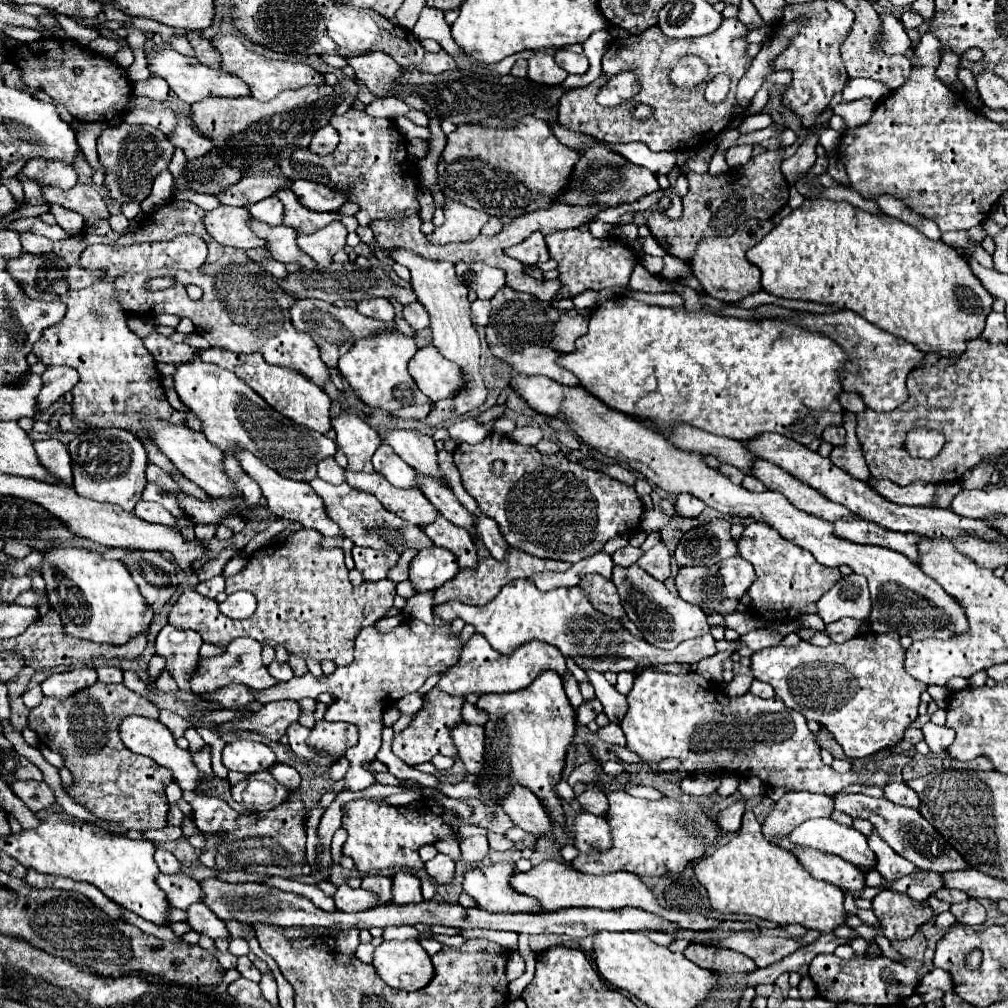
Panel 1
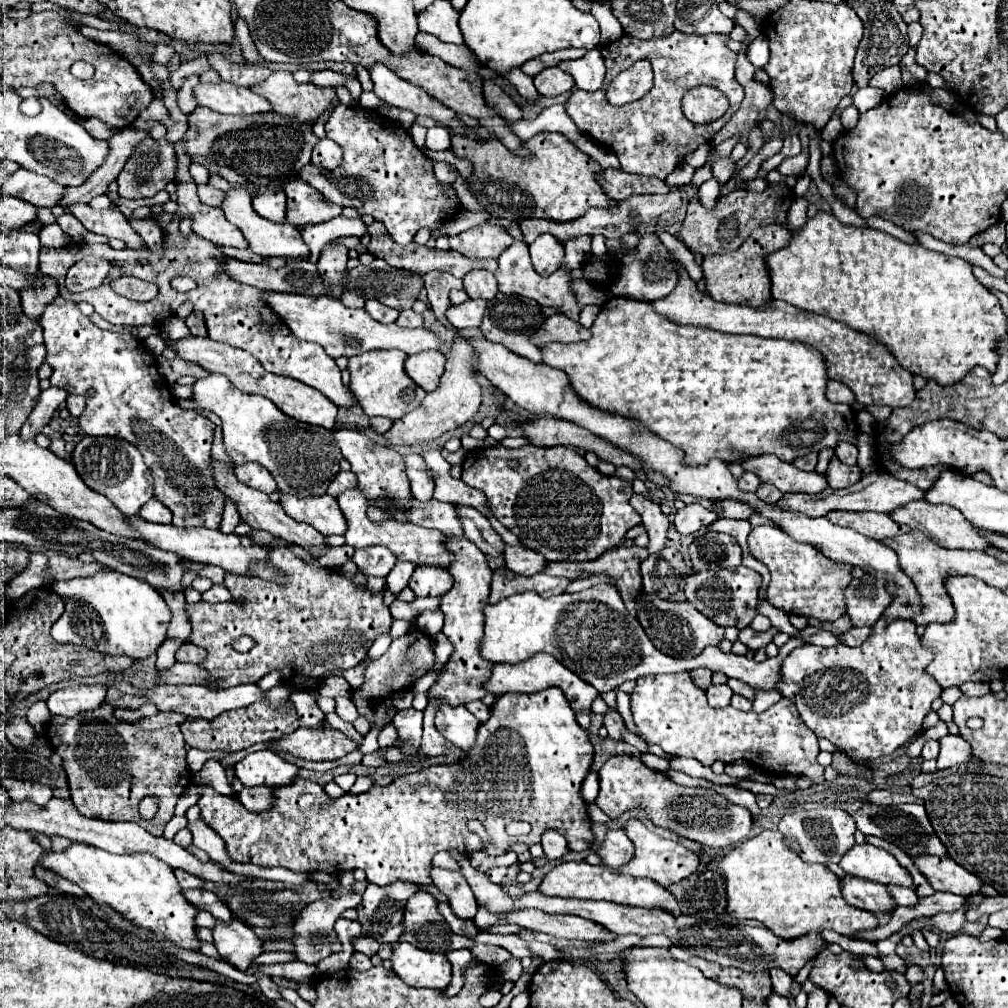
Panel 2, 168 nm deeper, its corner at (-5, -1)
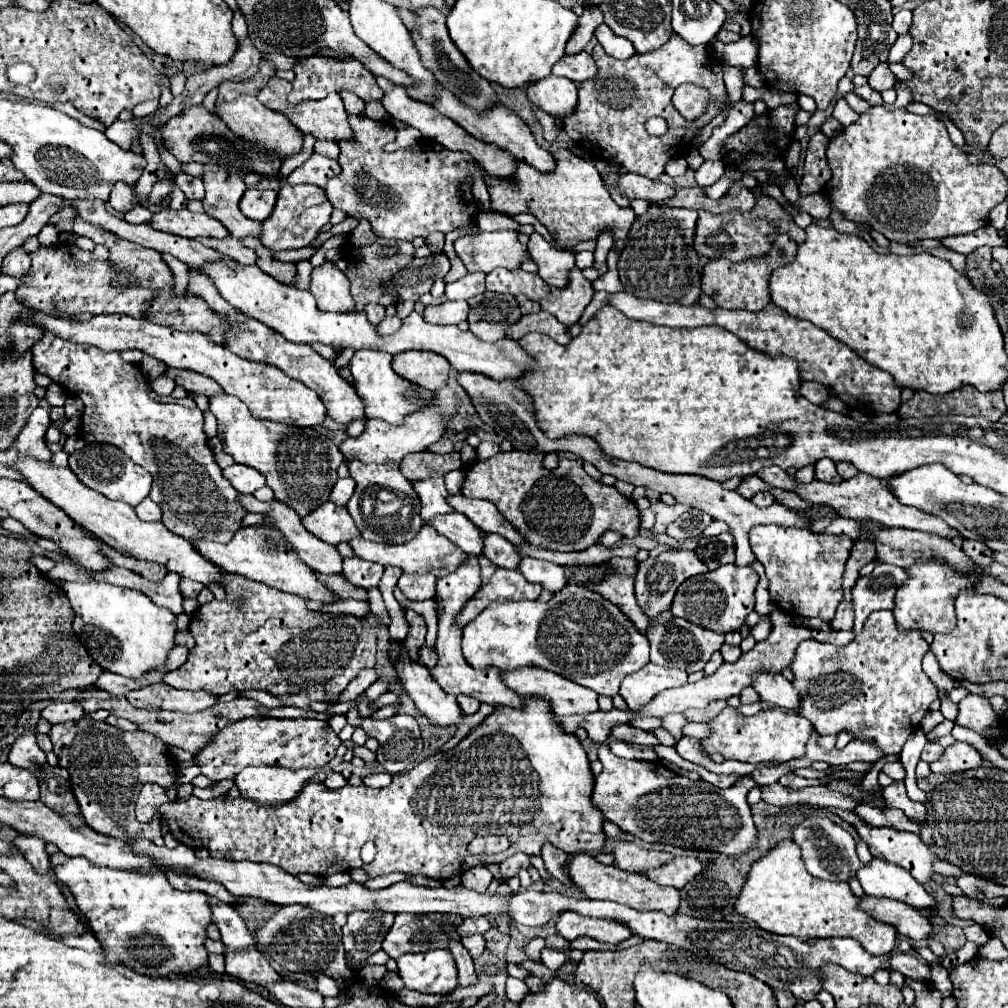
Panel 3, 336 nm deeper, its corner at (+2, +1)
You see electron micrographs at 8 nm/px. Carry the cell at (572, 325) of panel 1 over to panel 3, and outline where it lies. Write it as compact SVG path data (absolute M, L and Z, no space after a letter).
M540 311L540 313L532 313L532 315L522 315L520 323L514 323L512 327L508 327L506 337L518 341L526 333L530 333L530 331L538 331L538 333L550 335L560 345L568 345L570 339L572 339L568 327L564 327L560 321L556 321L554 315L548 315L548 311Z

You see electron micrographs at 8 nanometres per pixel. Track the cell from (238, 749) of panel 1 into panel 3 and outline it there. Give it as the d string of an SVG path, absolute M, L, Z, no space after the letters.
M340 745L336 756L321 768L294 771L278 765L250 765L242 769L234 781L242 797L246 799L254 799L264 805L288 803L288 799L294 799L300 793L300 787L304 787L304 783L318 771L333 769L336 765L340 765L346 751L347 748Z

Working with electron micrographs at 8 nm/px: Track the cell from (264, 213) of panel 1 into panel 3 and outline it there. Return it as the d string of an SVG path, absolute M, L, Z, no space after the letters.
M246 189L244 197L240 199L240 209L250 219L266 221L274 209L274 203L276 203L276 191L272 191L272 189L266 189L266 191Z

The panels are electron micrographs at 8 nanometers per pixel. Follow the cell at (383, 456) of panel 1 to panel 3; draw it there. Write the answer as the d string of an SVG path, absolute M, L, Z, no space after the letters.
M434 475L434 477L426 477L420 481L412 483L414 491L418 493L420 501L422 501L422 509L420 515L424 521L432 519L438 513L448 513L452 511L446 503L446 487L444 487L444 475Z

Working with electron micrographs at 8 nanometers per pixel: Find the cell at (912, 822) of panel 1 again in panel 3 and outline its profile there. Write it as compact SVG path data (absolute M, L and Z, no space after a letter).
M858 805L854 809L854 813L868 825L868 827L890 827L890 829L896 829L896 831L910 831L910 833L918 833L920 835L920 829L922 825L908 819L904 811L900 809L888 809L888 807L872 807L872 805Z

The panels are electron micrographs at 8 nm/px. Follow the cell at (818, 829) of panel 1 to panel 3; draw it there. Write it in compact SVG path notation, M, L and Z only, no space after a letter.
M872 857L870 863L862 865L856 871L856 877L866 895L890 897L916 909L932 907L932 897L926 893L924 885L920 885L906 869L880 857Z

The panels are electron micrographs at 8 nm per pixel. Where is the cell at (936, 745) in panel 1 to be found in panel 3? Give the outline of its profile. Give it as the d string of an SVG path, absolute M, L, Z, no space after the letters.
M956 741L954 745L946 747L942 757L930 765L934 773L960 773L966 769L976 769L984 763L980 753L970 745Z

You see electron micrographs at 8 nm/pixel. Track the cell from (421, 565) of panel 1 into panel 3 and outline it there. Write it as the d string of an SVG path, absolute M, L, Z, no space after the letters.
M408 573L408 575L400 577L398 589L404 593L406 599L412 599L412 601L432 599L434 589L436 589L436 577L422 575L422 573Z

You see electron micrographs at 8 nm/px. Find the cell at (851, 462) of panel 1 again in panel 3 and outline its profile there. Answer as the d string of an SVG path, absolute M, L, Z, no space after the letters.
M820 459L818 461L818 465L816 465L816 477L820 481L826 481L826 483L840 483L842 481L842 477L838 475L832 459Z

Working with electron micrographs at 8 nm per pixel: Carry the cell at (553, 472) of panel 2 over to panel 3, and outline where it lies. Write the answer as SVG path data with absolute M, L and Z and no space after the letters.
M500 451L494 457L486 461L474 461L464 467L466 481L462 485L462 493L466 497L476 497L476 499L488 499L492 501L500 515L504 515L506 521L514 525L514 529L534 547L540 549L552 549L552 551L584 551L590 545L598 543L604 531L614 529L622 533L626 539L632 539L638 535L638 525L640 525L640 513L634 505L632 499L620 495L612 485L604 485L598 479L592 479L582 463L578 459L568 459L558 455L558 467L556 469L546 469L542 465L546 453L528 453L528 451Z

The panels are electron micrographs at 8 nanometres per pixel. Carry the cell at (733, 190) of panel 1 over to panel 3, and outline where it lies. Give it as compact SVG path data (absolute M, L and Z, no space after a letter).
M756 193L756 205L748 213L742 213L738 209L732 209L732 211L722 213L722 215L698 211L696 233L694 233L694 249L708 259L726 257L730 261L744 261L748 257L756 257L756 255L762 255L764 251L768 251L772 239L778 233L788 233L796 243L802 243L806 239L804 229L800 229L794 223L792 215L774 197Z

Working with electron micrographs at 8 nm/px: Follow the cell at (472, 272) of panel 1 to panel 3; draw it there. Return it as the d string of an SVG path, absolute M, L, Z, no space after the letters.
M476 271L476 273L468 273L462 279L454 281L454 283L446 283L446 297L450 301L454 299L472 299L474 295L484 293L484 273Z

